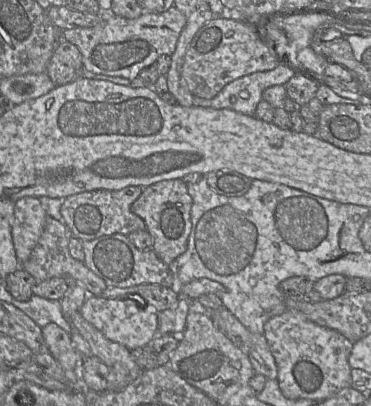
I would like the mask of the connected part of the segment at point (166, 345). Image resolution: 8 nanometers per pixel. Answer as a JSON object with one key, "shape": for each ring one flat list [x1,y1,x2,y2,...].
{"shape":[[162,334,155,336,146,345,136,348,130,353,141,370,150,370,169,363,178,344,178,335]]}

